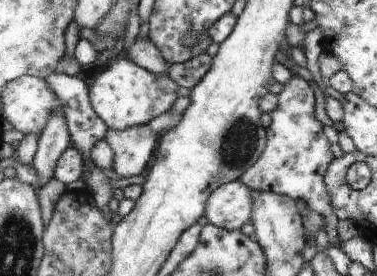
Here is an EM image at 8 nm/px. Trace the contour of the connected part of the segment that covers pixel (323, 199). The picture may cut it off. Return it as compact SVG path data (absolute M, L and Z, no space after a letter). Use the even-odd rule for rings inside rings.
M293 75L276 96L277 108L269 113L271 125L268 130L268 146L264 148L260 159L239 179L254 192L274 192L305 201L309 208L325 218L329 242L331 246L336 246L339 242L339 217L332 208L332 197L329 196L327 185L323 184L323 174L327 174L328 167L331 166L332 148L329 148L329 140L323 134L321 122L315 118L313 88L303 78Z

